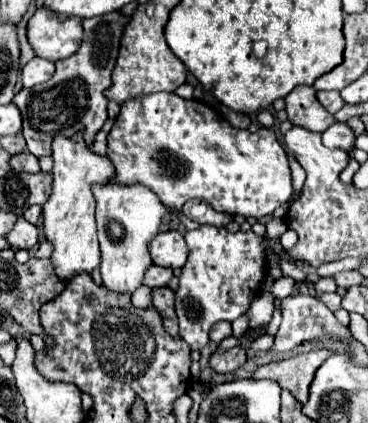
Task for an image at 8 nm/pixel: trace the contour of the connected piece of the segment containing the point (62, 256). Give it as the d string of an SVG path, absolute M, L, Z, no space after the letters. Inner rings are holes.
M75 133L69 139L55 137L53 139L53 193L49 201L43 205L43 227L45 237L53 243L55 251L51 255L51 261L55 265L55 271L61 279L69 281L77 273L91 273L99 265L99 245L97 245L97 227L95 227L95 201L93 201L93 185L109 183L113 179L113 163L107 155L97 155L91 145L85 145L85 133Z

